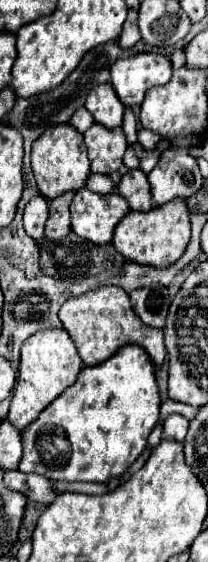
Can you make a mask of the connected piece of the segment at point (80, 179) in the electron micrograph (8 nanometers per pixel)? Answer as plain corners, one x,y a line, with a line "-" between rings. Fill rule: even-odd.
63,124
59,128
49,128
49,132
43,132
31,152
31,166
33,166
33,176
39,188
39,194
45,196
47,200
53,200
65,192
77,192
85,186
89,178
89,158
85,156
85,144
83,136
77,134
75,128
69,124

